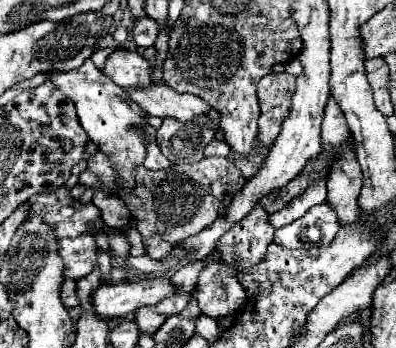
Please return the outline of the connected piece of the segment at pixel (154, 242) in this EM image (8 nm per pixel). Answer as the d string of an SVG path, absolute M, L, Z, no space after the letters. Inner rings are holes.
M151 235L151 237L147 237L145 239L145 251L147 251L147 255L151 257L151 259L163 259L165 255L169 255L169 251L173 249L175 245L173 243L169 243L169 241L165 241L161 235Z

